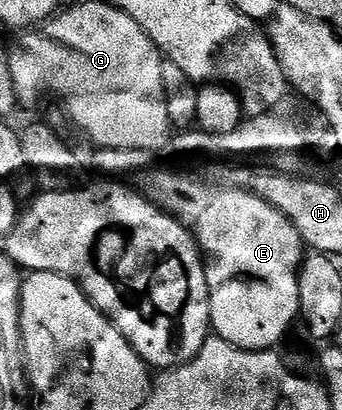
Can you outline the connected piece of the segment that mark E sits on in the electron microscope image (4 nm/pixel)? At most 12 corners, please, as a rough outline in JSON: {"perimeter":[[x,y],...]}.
{"perimeter":[[160,169],[200,245],[211,332],[275,350],[306,246],[258,195]]}

